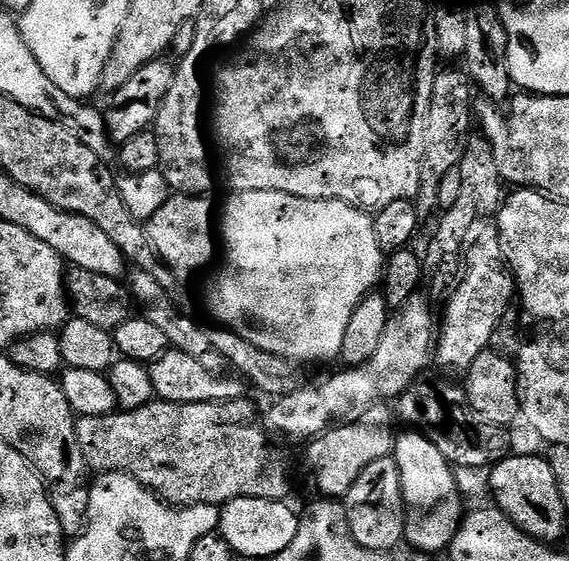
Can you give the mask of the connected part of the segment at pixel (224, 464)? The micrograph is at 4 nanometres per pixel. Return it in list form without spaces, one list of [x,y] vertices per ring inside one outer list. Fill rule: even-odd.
[[[154,399],[138,409],[121,412],[114,411],[108,413],[105,417],[77,417],[75,424],[77,427],[77,442],[81,448],[81,454],[86,466],[92,472],[94,469],[94,474],[119,473],[122,471],[130,473],[139,484],[144,485],[146,489],[156,493],[162,501],[174,507],[188,507],[190,505],[216,505],[222,507],[229,501],[239,499],[240,497],[285,501],[289,493],[289,461],[275,446],[269,445],[268,439],[270,440],[270,438],[260,424],[257,424],[257,426],[249,422],[255,420],[256,417],[258,420],[259,413],[253,410],[253,405],[249,402],[249,399],[216,401],[215,403],[171,403],[170,401]]]

